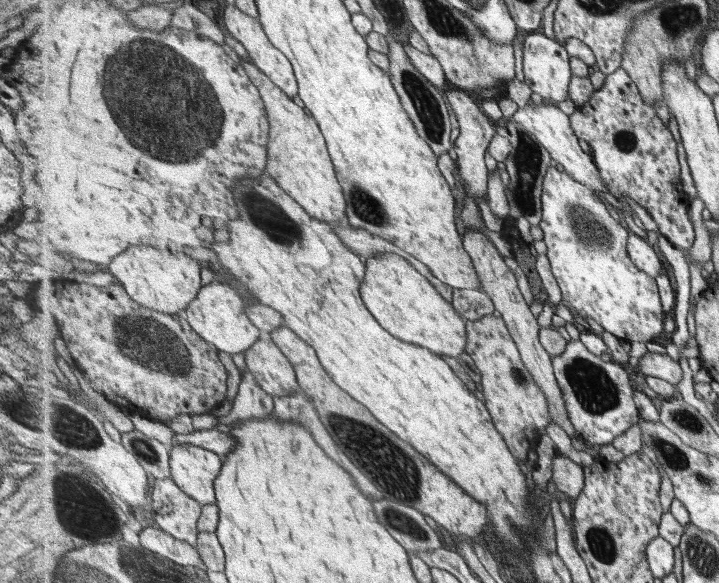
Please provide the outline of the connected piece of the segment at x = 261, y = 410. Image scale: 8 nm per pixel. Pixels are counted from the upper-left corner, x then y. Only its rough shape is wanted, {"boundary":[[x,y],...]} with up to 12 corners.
{"boundary":[[255,374],[241,375],[232,410],[224,424],[265,419],[275,409],[273,396]]}

